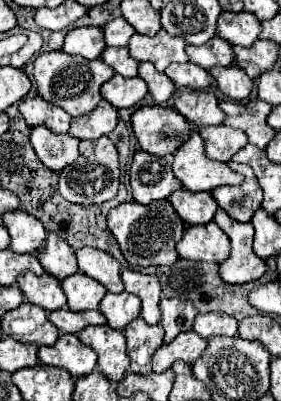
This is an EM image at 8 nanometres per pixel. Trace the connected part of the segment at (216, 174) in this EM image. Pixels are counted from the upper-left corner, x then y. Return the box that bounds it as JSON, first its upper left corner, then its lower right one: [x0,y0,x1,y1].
[173,133,243,191]

